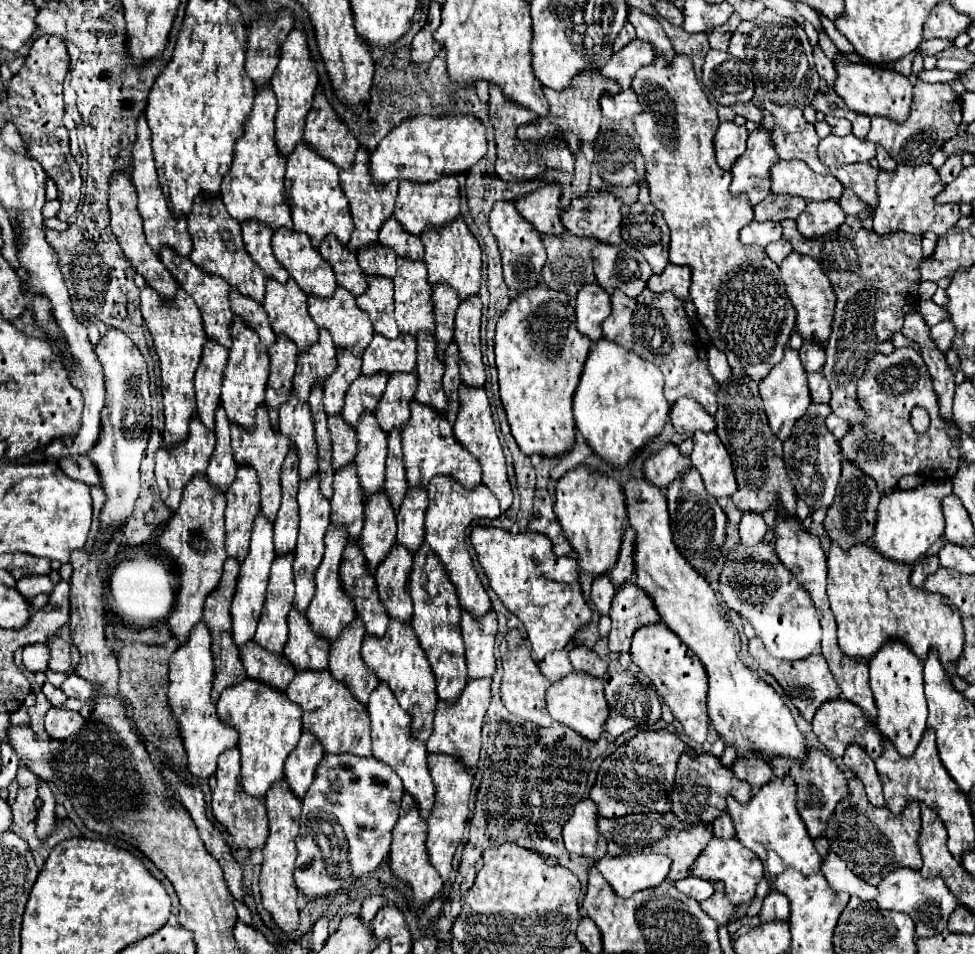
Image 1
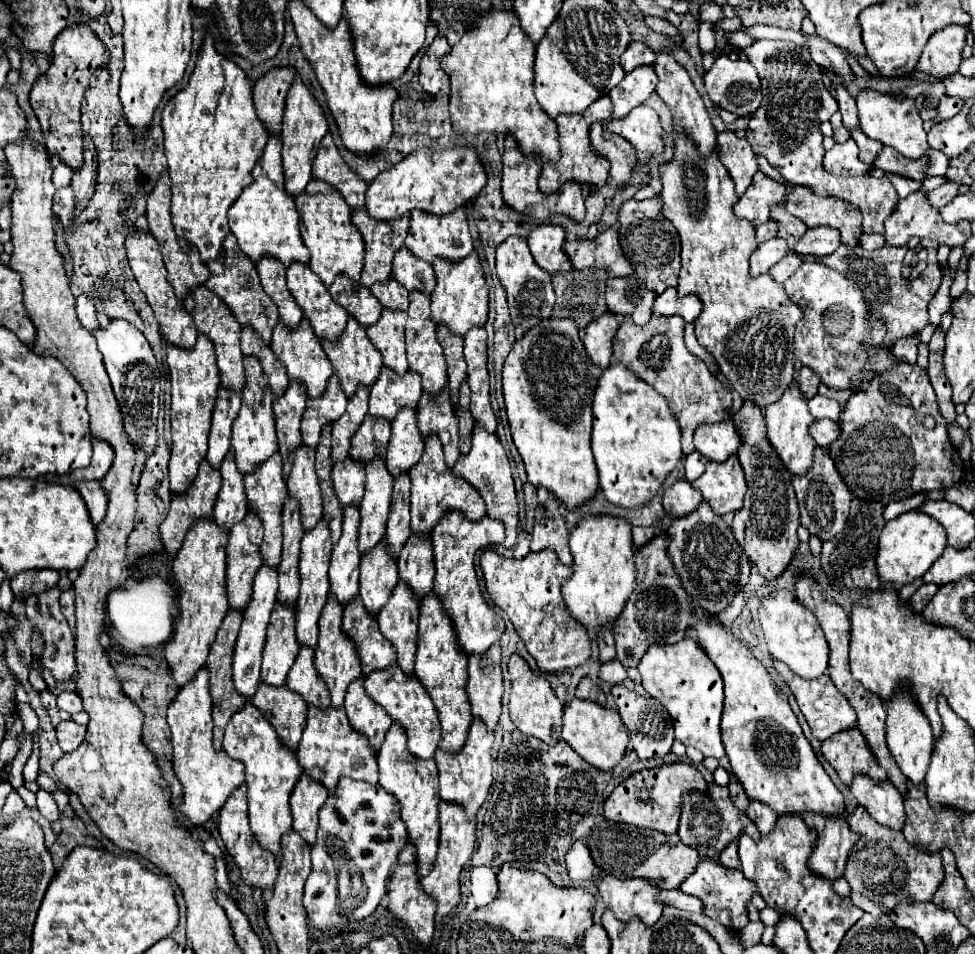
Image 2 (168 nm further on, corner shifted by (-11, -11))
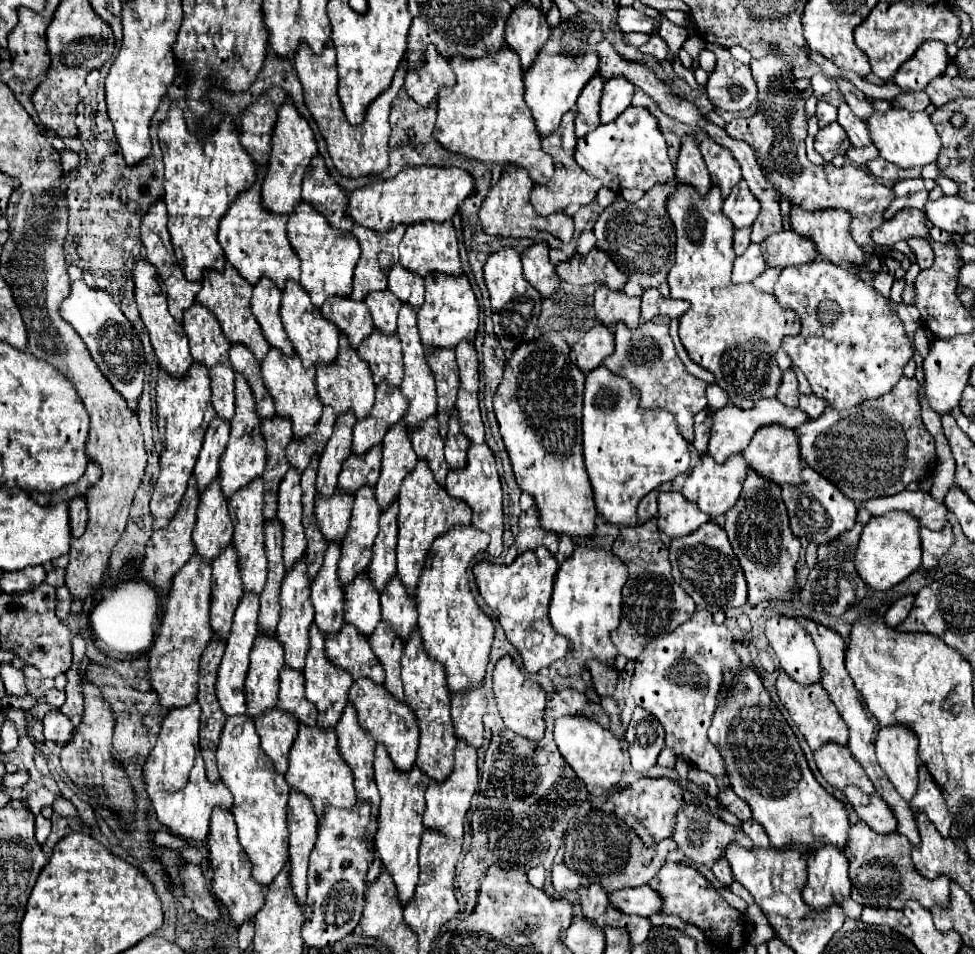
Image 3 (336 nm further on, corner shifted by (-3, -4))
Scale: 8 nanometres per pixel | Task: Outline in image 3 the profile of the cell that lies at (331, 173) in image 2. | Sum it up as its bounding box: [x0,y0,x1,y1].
[303,154,355,232]

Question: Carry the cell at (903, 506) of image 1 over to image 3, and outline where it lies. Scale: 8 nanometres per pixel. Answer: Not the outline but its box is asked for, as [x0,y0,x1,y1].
[855,512,921,590]

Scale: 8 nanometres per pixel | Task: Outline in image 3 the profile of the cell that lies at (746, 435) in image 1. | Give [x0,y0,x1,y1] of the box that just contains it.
[725,468,801,604]

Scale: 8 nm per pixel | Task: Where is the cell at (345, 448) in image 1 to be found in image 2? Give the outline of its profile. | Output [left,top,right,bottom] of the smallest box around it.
[331,461,365,511]

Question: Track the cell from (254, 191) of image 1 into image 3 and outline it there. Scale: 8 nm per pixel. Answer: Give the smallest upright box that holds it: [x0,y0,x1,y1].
[219,166,299,290]

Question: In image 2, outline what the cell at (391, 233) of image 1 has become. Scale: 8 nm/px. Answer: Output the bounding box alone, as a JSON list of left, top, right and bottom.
[393,247,435,295]

